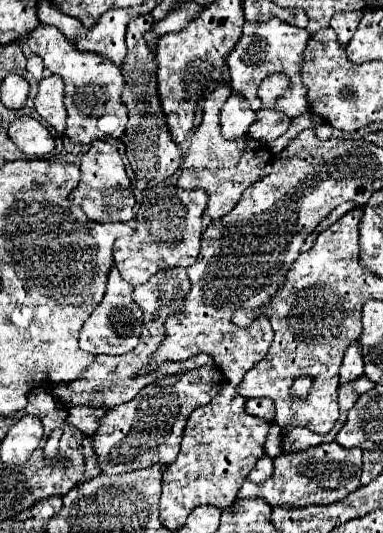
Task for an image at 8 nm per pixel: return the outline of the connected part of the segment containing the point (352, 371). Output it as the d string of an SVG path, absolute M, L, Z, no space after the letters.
M353 342L347 352L345 352L345 358L343 358L343 364L341 364L341 370L339 370L339 382L349 382L349 380L355 380L363 376L363 352L361 352L361 344L359 342Z

